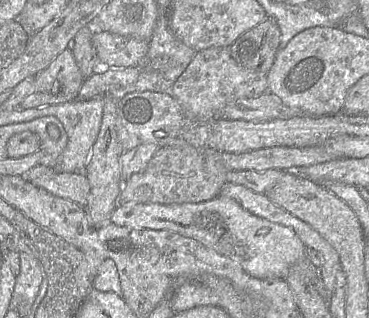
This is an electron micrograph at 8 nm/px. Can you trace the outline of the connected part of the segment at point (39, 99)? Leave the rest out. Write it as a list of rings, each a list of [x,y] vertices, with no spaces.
[[[72,50],[62,52],[48,68],[34,77],[34,93],[21,104],[22,110],[62,104],[77,98],[85,81]]]

